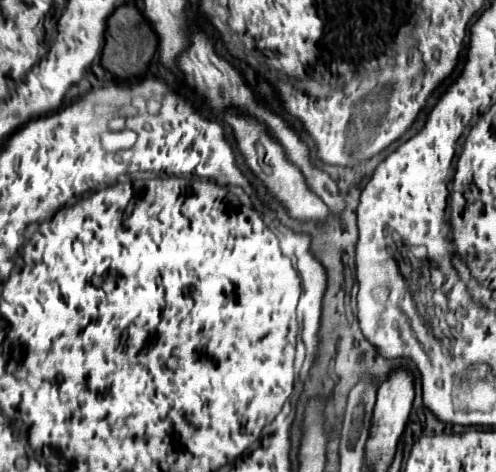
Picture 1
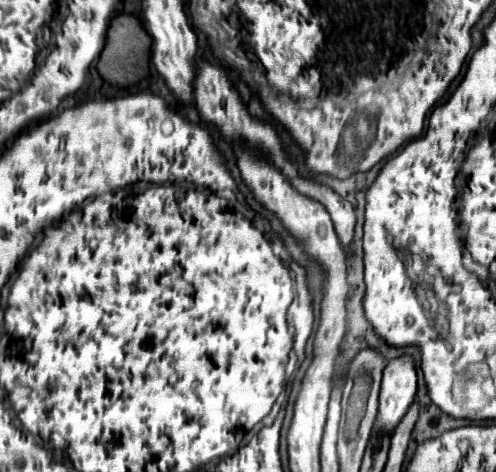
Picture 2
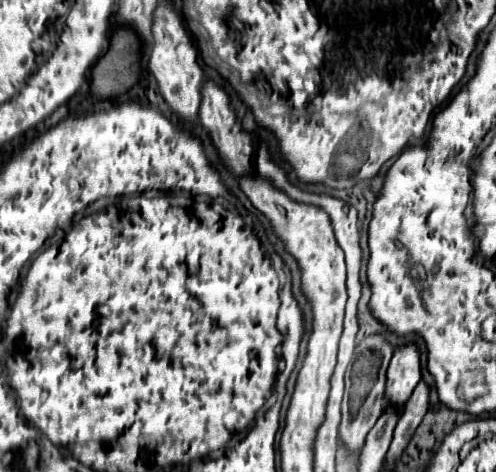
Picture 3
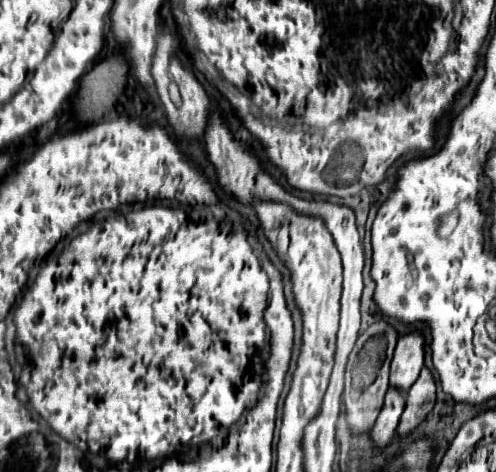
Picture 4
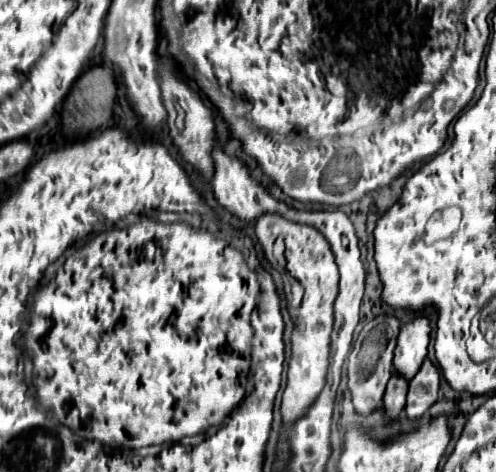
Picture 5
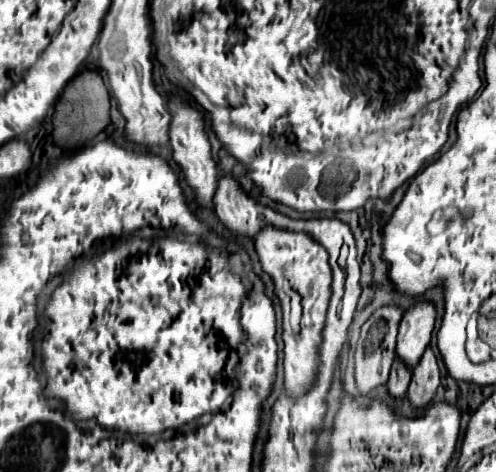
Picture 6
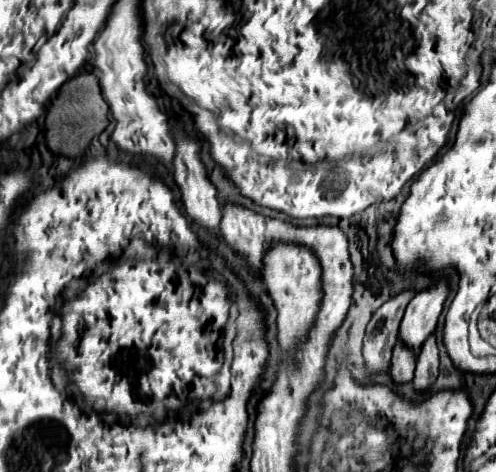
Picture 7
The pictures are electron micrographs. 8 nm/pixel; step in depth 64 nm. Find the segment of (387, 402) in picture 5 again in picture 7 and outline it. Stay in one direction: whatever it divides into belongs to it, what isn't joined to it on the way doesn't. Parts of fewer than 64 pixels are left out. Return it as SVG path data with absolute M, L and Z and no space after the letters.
M396 342L396 350L392 354L392 368L390 376L394 384L408 384L414 376L414 366L416 366L416 356L408 352L402 342Z

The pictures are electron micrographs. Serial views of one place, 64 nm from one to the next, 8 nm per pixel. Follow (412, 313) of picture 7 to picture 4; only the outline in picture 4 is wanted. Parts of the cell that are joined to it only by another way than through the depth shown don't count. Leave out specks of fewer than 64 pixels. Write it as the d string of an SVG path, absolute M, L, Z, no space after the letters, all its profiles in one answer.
M408 334L398 340L390 366L390 386L408 392L424 366L424 340L420 334Z

